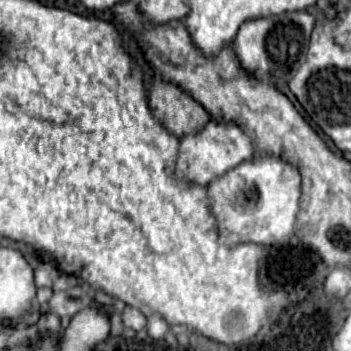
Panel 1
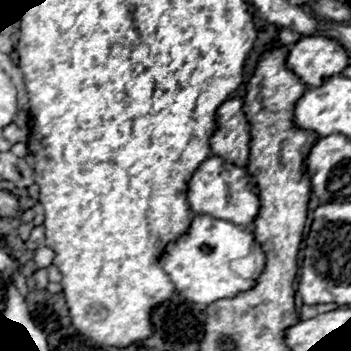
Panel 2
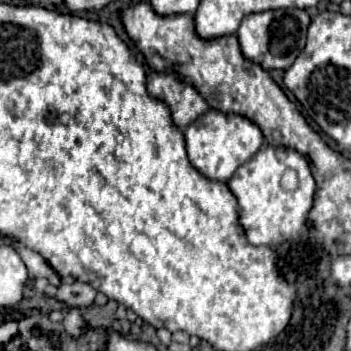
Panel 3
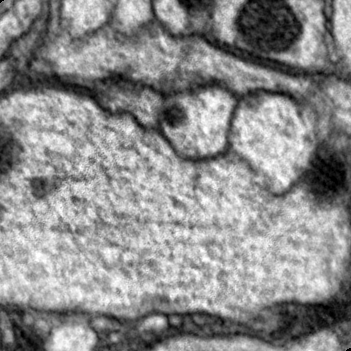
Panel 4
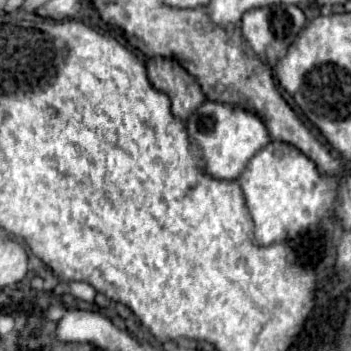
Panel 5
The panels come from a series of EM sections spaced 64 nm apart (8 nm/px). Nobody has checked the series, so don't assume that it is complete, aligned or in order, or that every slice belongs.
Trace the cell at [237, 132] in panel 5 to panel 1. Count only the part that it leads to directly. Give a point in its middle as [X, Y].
[205, 155]

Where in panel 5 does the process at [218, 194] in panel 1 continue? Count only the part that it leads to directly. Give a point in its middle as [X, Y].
[286, 195]

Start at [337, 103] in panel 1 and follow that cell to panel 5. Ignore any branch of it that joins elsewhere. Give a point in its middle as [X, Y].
[338, 72]

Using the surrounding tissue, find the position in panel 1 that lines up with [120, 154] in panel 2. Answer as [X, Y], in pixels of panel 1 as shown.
[124, 206]

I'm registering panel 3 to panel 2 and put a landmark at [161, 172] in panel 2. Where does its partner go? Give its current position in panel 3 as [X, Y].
[164, 185]

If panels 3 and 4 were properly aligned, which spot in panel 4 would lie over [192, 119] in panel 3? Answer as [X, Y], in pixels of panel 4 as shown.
[161, 119]

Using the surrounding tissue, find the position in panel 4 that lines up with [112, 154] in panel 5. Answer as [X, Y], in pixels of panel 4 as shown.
[110, 189]

